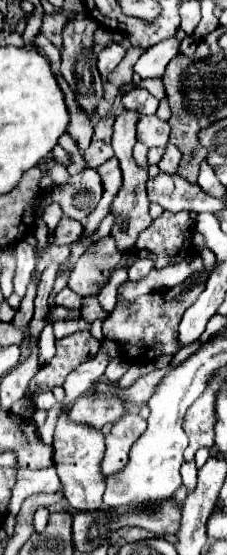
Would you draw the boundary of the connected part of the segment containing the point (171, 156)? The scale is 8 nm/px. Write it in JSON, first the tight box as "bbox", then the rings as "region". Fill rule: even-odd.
{"bbox":[158,144,180,174],"region":[[[168,144],[162,160],[158,162],[158,168],[166,174],[174,174],[178,168],[178,162],[180,162],[180,150],[174,144]]]}

